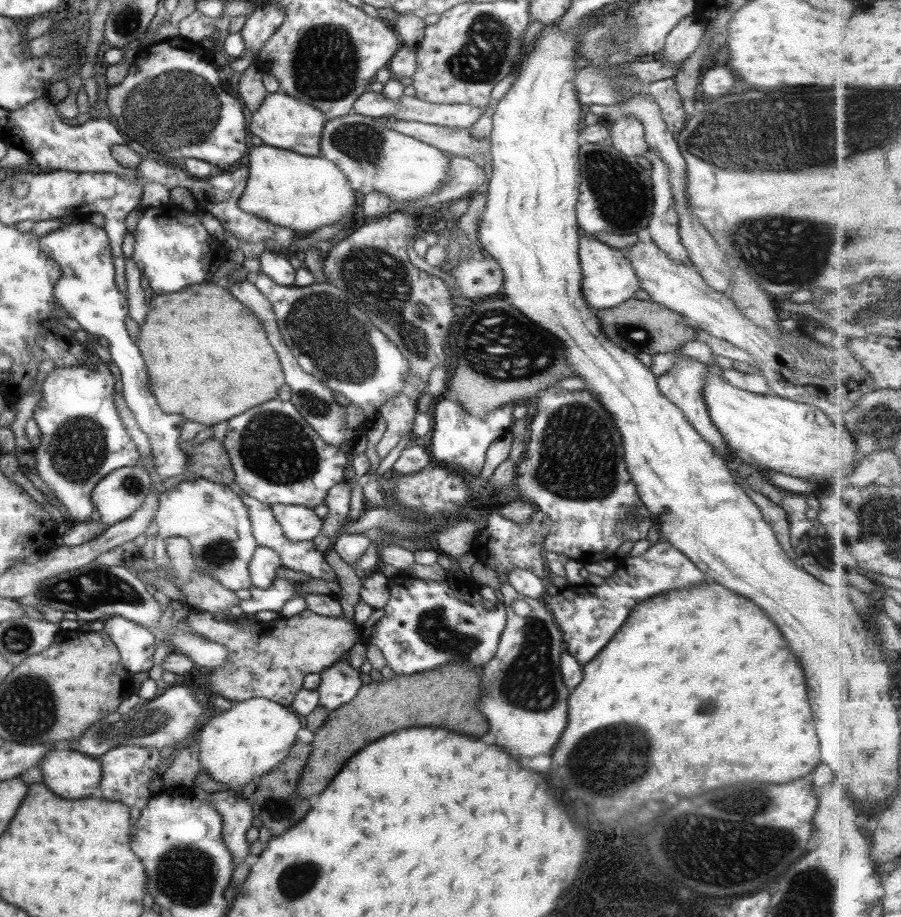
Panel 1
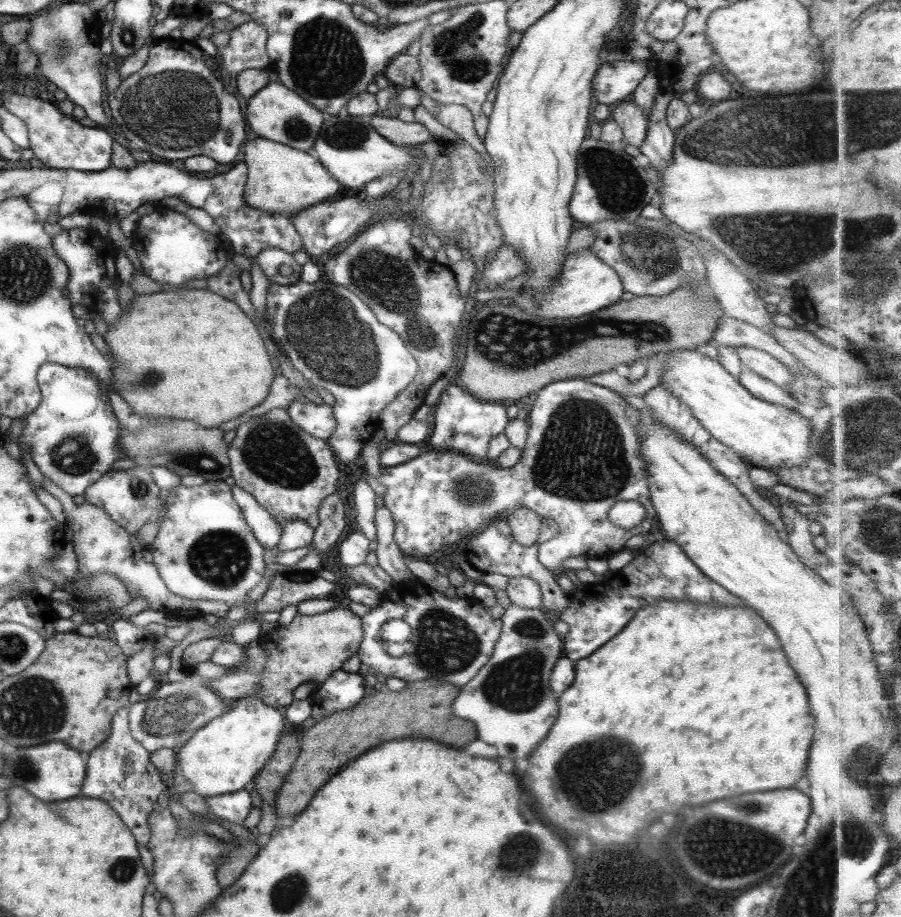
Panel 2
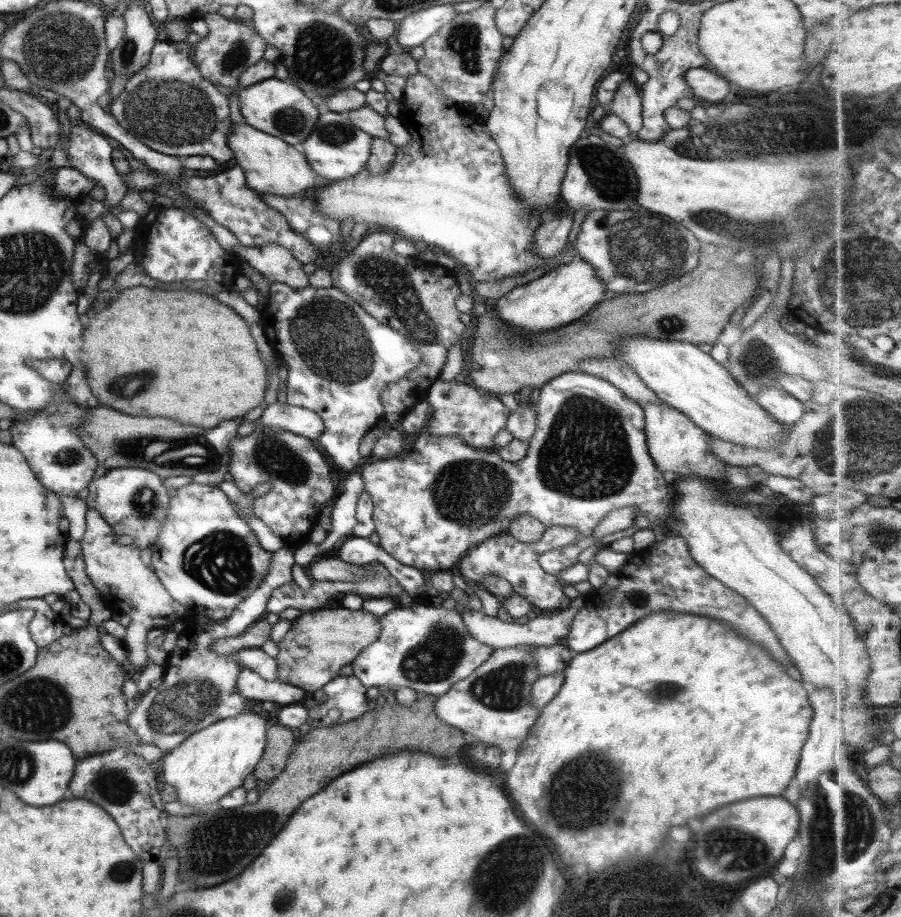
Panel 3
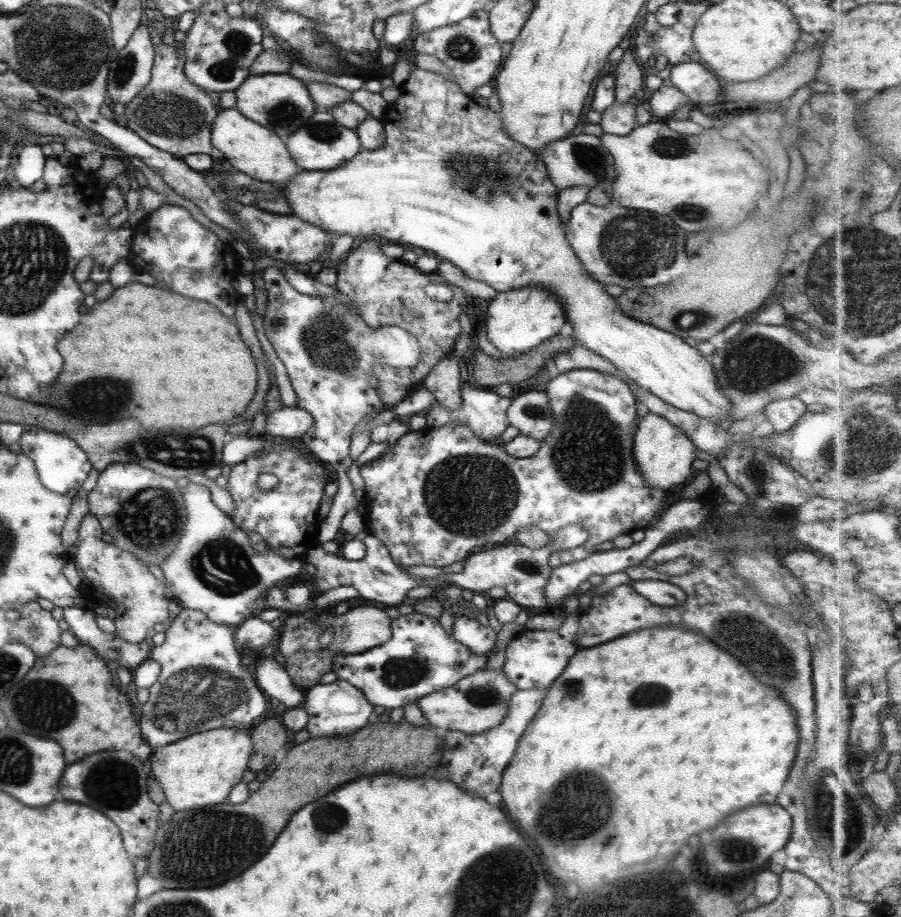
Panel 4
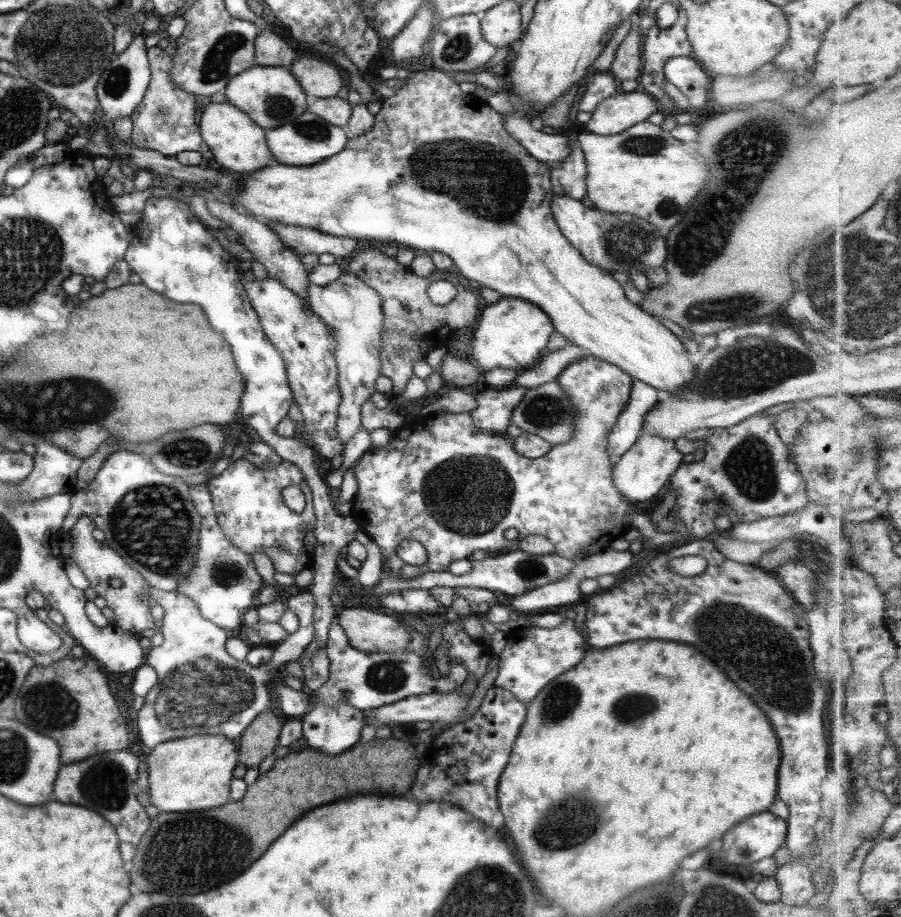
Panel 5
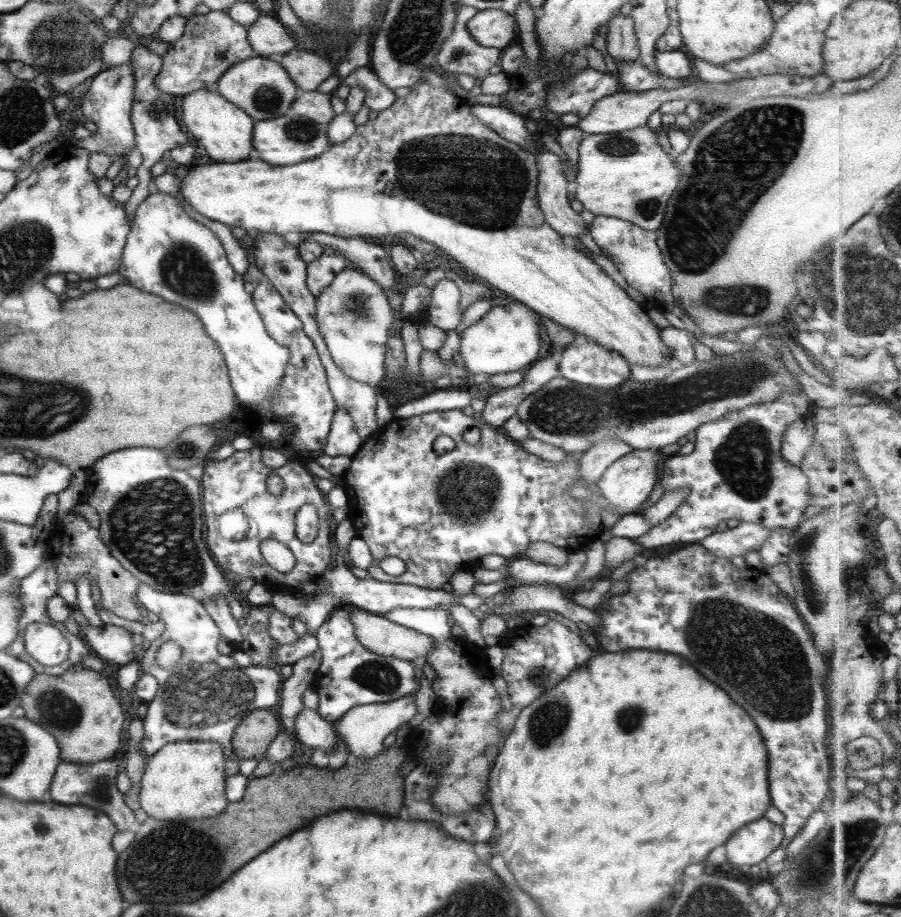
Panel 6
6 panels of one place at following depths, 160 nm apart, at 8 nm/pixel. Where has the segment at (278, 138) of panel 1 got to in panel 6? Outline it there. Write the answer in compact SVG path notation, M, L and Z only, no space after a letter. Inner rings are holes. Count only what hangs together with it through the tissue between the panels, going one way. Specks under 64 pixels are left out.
M257 55L234 62L219 76L216 83L216 92L254 121L277 118L290 113L291 104L299 94L299 89L277 59Z

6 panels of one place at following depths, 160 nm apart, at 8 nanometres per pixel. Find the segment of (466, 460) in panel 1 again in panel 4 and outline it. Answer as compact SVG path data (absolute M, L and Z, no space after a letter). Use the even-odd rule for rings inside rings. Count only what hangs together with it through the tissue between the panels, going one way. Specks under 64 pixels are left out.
M469 382L460 385L460 393L462 401L461 405L459 405L459 409L449 411L449 409L439 407L439 403L434 400L433 404L428 407L429 410L427 410L427 414L424 416L426 419L425 426L429 428L439 428L442 424L457 421L459 424L470 428L473 434L481 440L487 441L500 436L508 425L506 411L510 404L509 397L497 396L493 390L475 387Z

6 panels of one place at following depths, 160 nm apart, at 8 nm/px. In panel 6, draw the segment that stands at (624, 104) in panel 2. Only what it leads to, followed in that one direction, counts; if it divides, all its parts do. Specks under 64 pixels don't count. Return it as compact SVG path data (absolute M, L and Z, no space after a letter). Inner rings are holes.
M613 13L606 22L604 34L605 50L615 62L632 61L638 58L638 44L634 35L633 21L630 15Z

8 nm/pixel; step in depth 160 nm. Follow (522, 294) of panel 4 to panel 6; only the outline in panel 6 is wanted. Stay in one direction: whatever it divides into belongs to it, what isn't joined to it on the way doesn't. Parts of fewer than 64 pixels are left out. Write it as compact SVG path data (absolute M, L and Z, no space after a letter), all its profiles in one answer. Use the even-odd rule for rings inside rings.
M519 302L492 305L489 312L460 332L456 351L469 377L475 379L479 374L490 377L528 368L539 350L538 324L538 314Z

